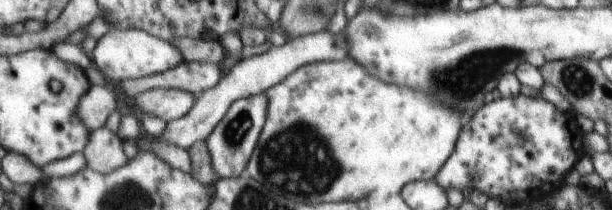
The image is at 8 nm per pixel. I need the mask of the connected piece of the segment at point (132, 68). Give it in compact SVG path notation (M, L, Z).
M132 28L108 31L97 40L92 56L93 62L103 76L119 83L127 79L140 79L164 73L184 62L184 54L172 42L158 38L144 30Z

